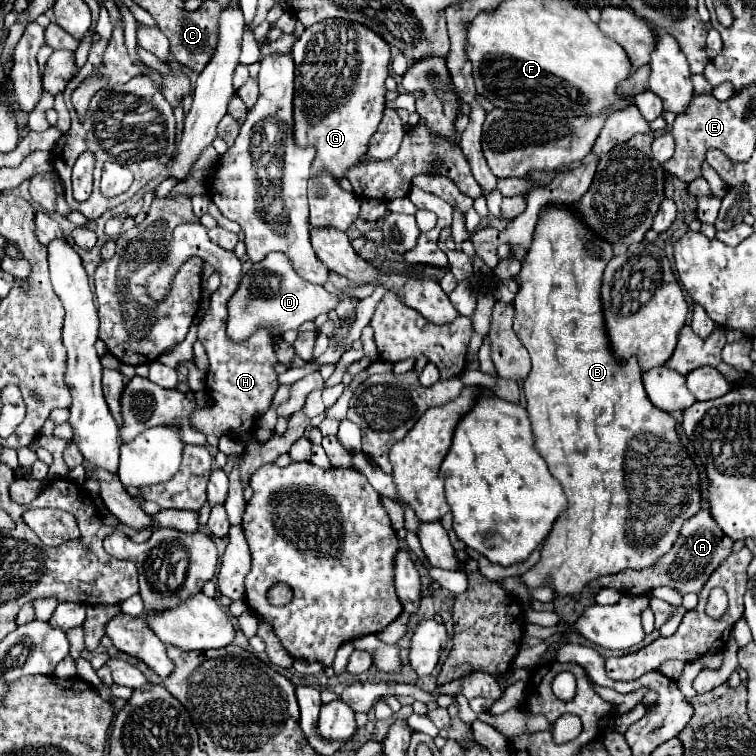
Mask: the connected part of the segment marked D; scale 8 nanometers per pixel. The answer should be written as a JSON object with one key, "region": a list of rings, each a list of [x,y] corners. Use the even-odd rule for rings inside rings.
{"region":[[[271,253],[263,261],[251,265],[243,275],[239,289],[231,295],[227,303],[227,337],[233,343],[245,343],[257,329],[269,329],[271,333],[283,335],[285,331],[297,331],[305,321],[313,321],[317,315],[335,307],[335,295],[327,293],[321,285],[301,279],[283,253]]]}

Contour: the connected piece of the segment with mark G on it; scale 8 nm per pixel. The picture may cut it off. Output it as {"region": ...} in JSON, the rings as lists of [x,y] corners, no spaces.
{"region":[[[335,19],[335,23],[319,21],[311,29],[305,29],[299,37],[299,43],[293,45],[293,61],[295,61],[295,141],[299,145],[311,143],[315,147],[315,161],[311,165],[311,173],[327,169],[339,177],[347,173],[351,165],[357,163],[359,155],[367,151],[367,143],[371,135],[377,131],[385,109],[385,79],[389,75],[391,47],[387,41],[375,31],[367,29],[359,23],[347,23],[343,19]]]}

